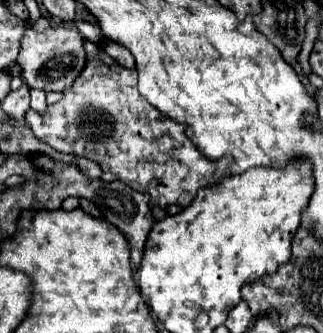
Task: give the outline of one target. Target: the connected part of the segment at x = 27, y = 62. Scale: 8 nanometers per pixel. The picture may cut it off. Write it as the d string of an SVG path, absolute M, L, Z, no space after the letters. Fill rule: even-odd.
M32 25L22 37L22 47L18 55L18 65L22 67L24 81L28 87L44 89L44 91L64 91L68 89L78 75L82 73L86 65L86 49L84 49L84 37L76 27L64 27L60 25L50 25L46 31L36 31Z

